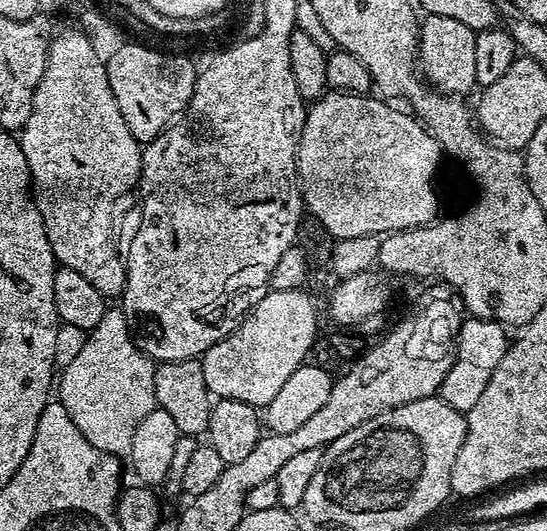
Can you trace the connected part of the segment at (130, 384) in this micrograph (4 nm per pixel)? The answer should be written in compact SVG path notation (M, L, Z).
M107 308L106 314L96 323L94 329L86 335L84 347L77 353L76 359L68 363L56 381L56 397L62 402L72 423L92 443L92 447L100 447L100 451L122 455L129 450L132 435L136 435L136 427L140 427L140 419L154 410L154 370L151 358L147 357L137 345L131 334L126 316L121 308Z

